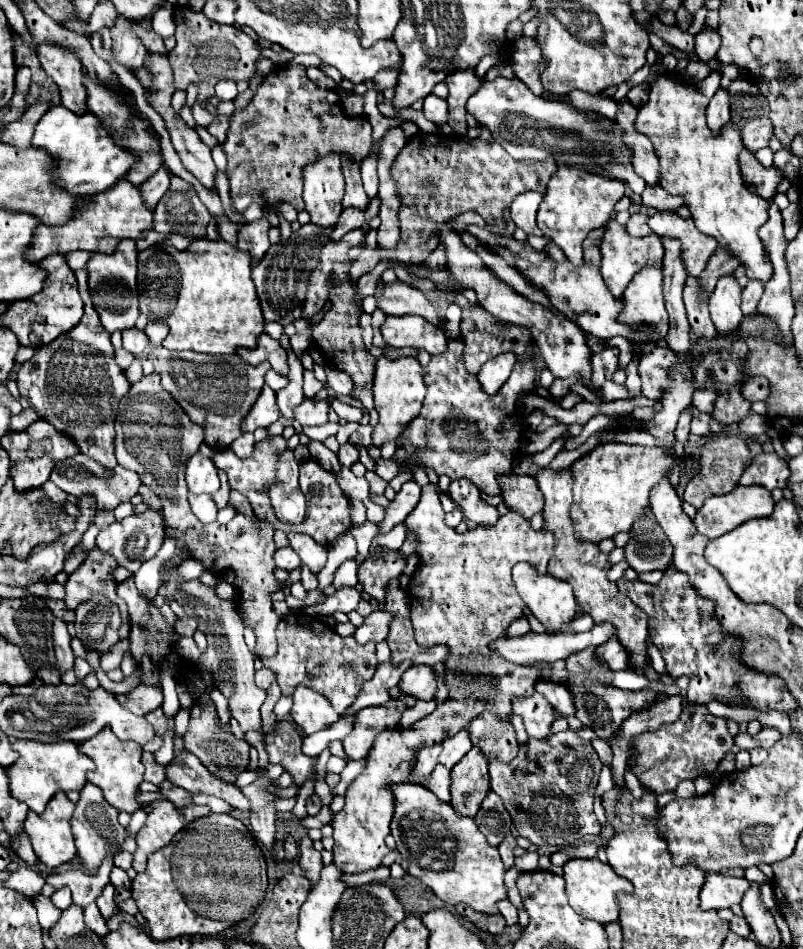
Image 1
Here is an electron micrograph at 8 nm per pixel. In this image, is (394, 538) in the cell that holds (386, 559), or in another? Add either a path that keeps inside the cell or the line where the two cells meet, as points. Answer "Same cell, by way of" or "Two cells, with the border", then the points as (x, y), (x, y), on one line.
Two cells, with the border (369, 556), (375, 558), (376, 551), (378, 548), (391, 548), (392, 550), (399, 551)

